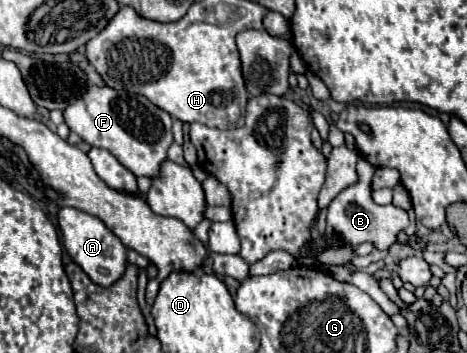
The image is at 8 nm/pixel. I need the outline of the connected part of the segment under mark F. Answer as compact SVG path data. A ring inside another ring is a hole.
M93 86L79 98L79 102L65 108L65 124L71 132L79 134L85 142L97 148L105 148L119 162L129 168L135 176L157 178L161 164L167 158L167 148L173 144L171 118L165 110L157 108L143 96L135 96L123 90L113 90L109 86Z

